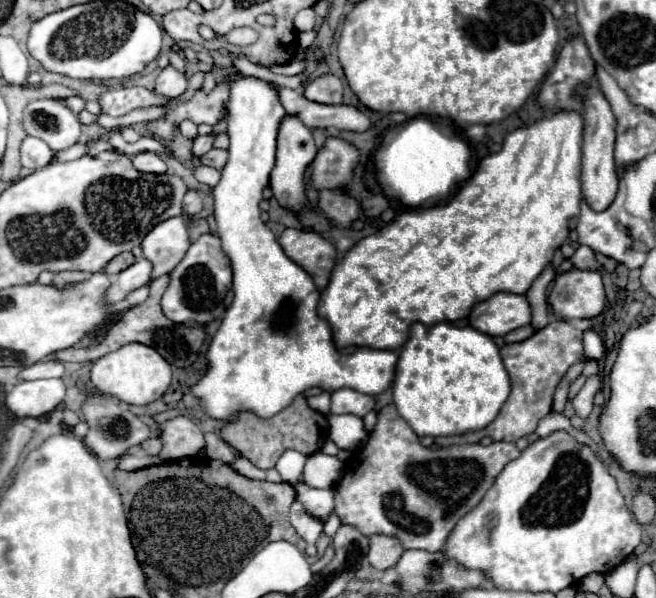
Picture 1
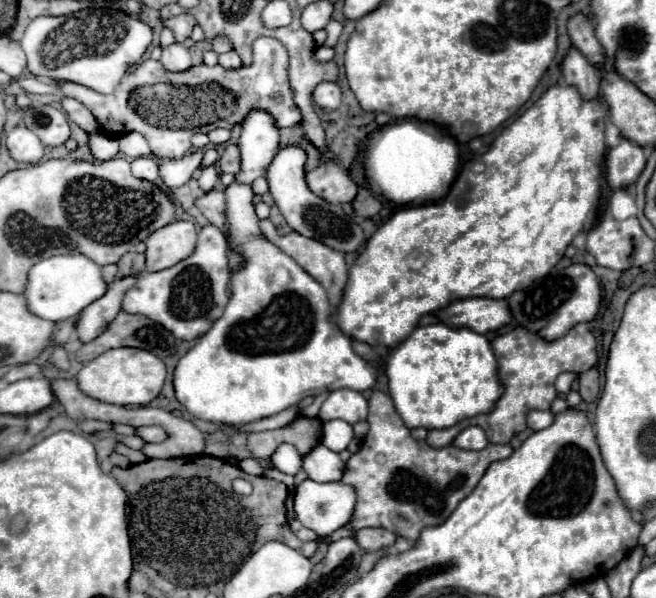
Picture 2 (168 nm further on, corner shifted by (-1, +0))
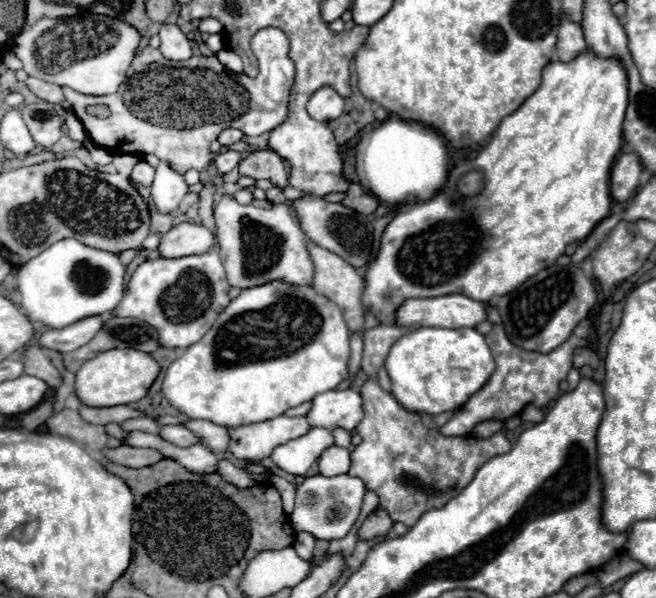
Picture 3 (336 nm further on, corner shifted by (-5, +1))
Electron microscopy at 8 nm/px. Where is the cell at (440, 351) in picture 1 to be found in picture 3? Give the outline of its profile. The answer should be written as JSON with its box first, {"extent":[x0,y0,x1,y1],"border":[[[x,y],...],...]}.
{"extent":[385,328,495,414],"border":[[[417,328],[393,344],[385,368],[393,384],[393,396],[405,410],[443,414],[463,406],[489,380],[495,364],[485,336],[475,328]]]}

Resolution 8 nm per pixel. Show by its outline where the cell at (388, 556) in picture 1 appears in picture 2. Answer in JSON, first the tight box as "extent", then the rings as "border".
{"extent":[355,527,395,551],"border":[[[365,527],[359,529],[355,535],[355,541],[363,551],[377,551],[377,549],[387,549],[393,545],[395,535],[383,527]]]}

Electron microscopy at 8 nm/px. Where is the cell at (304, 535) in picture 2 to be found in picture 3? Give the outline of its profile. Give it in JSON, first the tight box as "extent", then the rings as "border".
{"extent":[293,532,315,560],"border":[[[297,532],[293,548],[297,550],[297,554],[301,558],[311,560],[313,558],[313,546],[315,546],[315,536],[313,534],[309,534],[309,532]]]}

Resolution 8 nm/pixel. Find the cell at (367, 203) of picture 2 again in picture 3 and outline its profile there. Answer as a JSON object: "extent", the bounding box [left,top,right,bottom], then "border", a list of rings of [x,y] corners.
{"extent":[343,184,379,216],"border":[[[351,184],[351,186],[349,186],[347,198],[343,200],[343,204],[349,206],[349,208],[353,208],[353,210],[359,212],[359,214],[365,214],[365,216],[373,214],[373,212],[377,210],[377,206],[379,206],[377,198],[375,198],[373,194],[369,194],[369,192],[365,192],[365,190],[361,188],[361,184]]]}

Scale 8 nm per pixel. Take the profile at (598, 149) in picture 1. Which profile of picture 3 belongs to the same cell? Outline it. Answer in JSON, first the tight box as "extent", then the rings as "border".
{"extent":[557,22,587,60],"border":[[[561,22],[561,26],[559,26],[559,38],[557,38],[559,60],[573,60],[581,52],[587,52],[583,30],[579,28],[579,24]]]}

